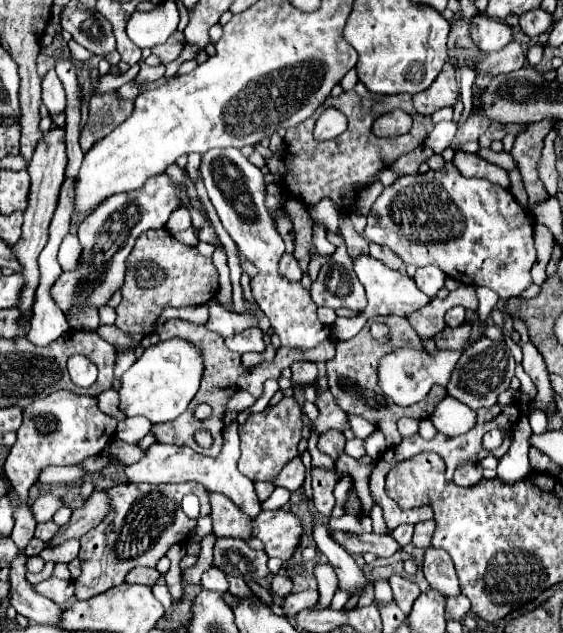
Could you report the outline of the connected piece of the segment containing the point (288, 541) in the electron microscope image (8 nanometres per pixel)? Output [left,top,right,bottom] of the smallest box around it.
[253,509,303,561]

